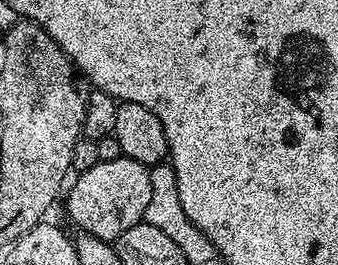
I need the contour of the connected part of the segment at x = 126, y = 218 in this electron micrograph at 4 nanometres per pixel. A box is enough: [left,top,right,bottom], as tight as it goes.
[65,156,152,244]

